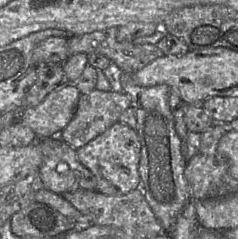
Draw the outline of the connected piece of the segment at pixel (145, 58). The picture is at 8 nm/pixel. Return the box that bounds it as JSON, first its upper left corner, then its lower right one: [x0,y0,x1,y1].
[68,27,164,74]

